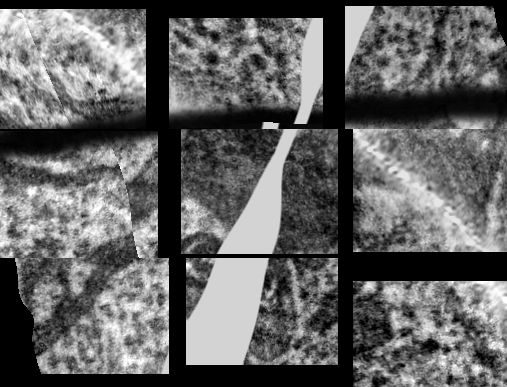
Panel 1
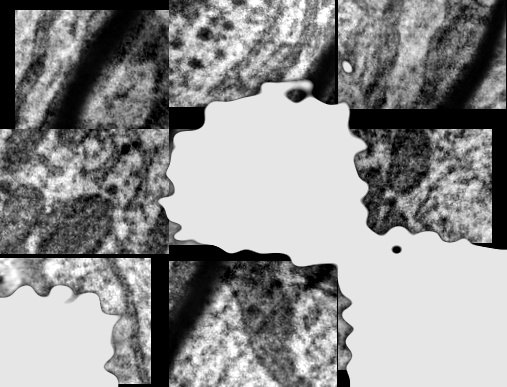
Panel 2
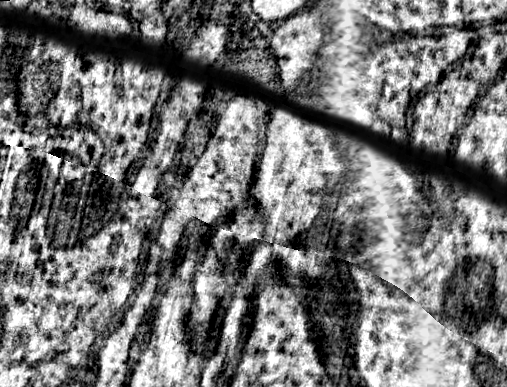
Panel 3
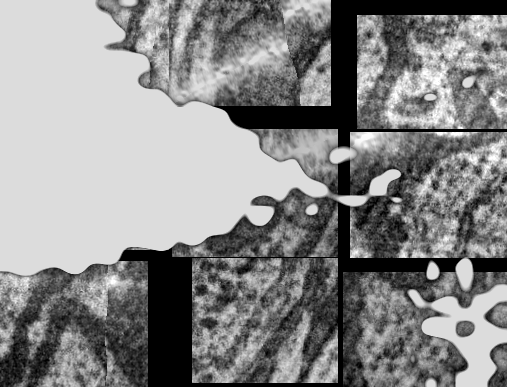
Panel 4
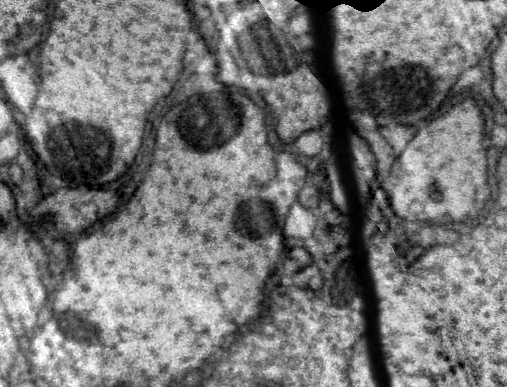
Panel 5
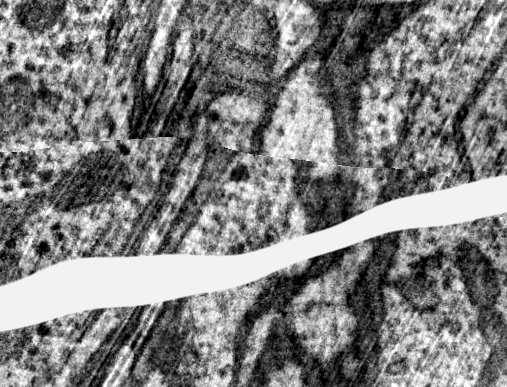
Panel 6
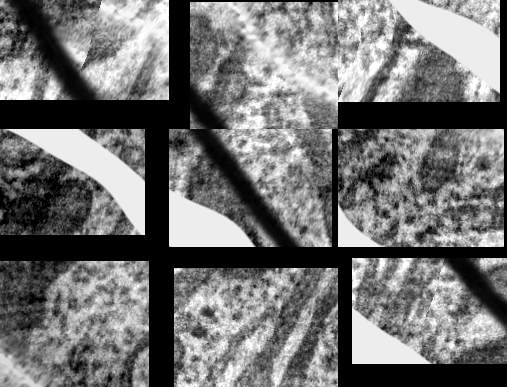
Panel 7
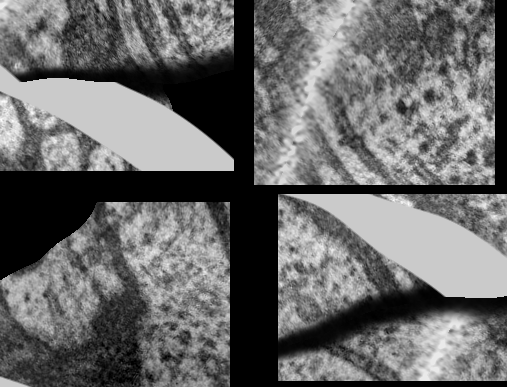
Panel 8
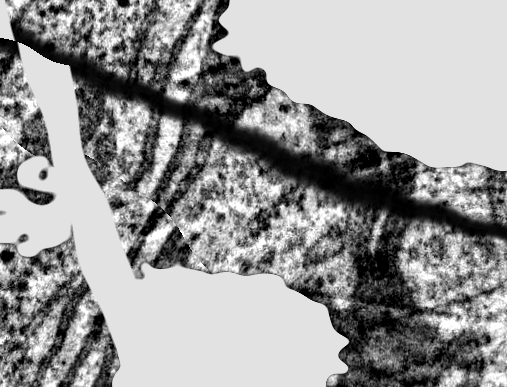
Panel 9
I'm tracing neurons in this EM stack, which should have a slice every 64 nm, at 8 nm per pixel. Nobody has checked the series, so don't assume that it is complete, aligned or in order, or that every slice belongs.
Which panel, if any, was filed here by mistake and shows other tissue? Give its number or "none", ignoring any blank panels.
5

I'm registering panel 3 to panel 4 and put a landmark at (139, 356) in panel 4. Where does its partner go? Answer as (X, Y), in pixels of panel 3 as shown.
(345, 376)

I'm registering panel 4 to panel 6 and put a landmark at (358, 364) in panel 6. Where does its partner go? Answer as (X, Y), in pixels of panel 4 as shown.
(348, 352)

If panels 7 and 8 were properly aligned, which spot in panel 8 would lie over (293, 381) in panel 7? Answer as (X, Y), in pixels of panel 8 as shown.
(213, 216)

